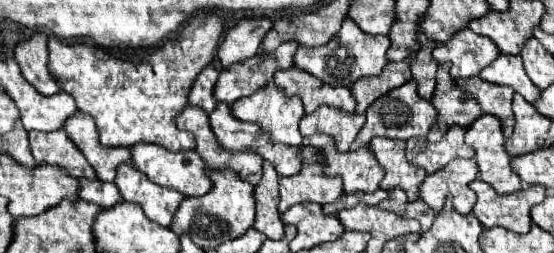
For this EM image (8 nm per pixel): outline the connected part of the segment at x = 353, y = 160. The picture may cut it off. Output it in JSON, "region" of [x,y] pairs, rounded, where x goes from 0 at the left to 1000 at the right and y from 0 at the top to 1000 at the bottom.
{"region":[[[588,526],[556,534],[549,542],[545,573],[549,581],[563,573],[563,581],[581,589],[581,605],[588,613],[588,644],[592,644],[588,684],[617,700],[625,763],[643,763],[643,755],[671,763],[675,747],[686,739],[686,715],[693,700],[693,660],[682,644],[682,628],[675,621],[664,573],[646,597],[614,605],[606,589],[603,542]]]}

